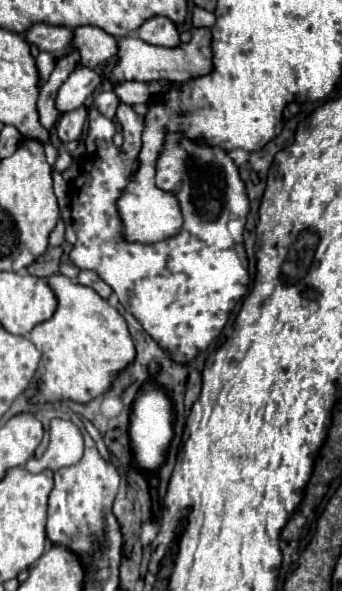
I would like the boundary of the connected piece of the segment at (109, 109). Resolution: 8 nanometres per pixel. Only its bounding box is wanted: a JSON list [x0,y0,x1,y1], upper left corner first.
[95,91,119,119]

